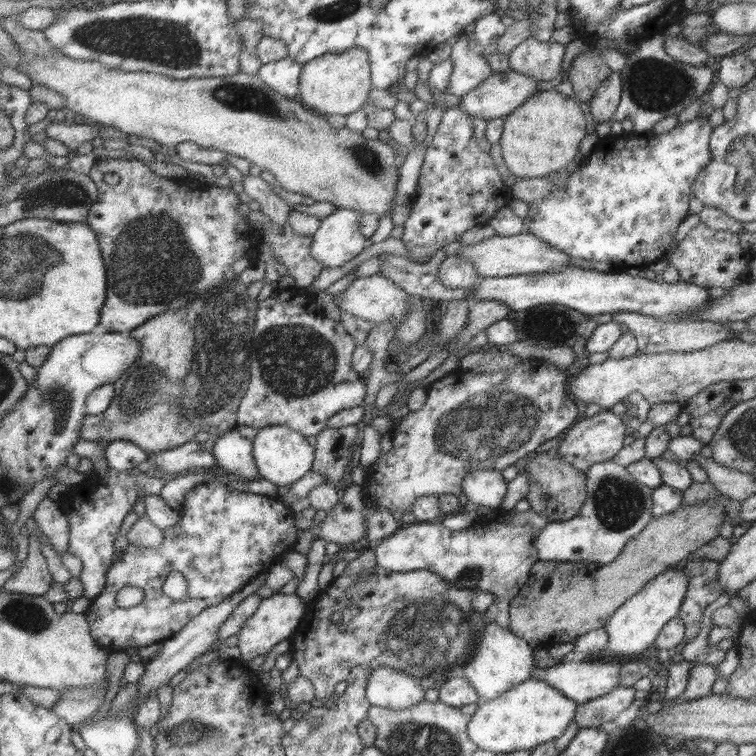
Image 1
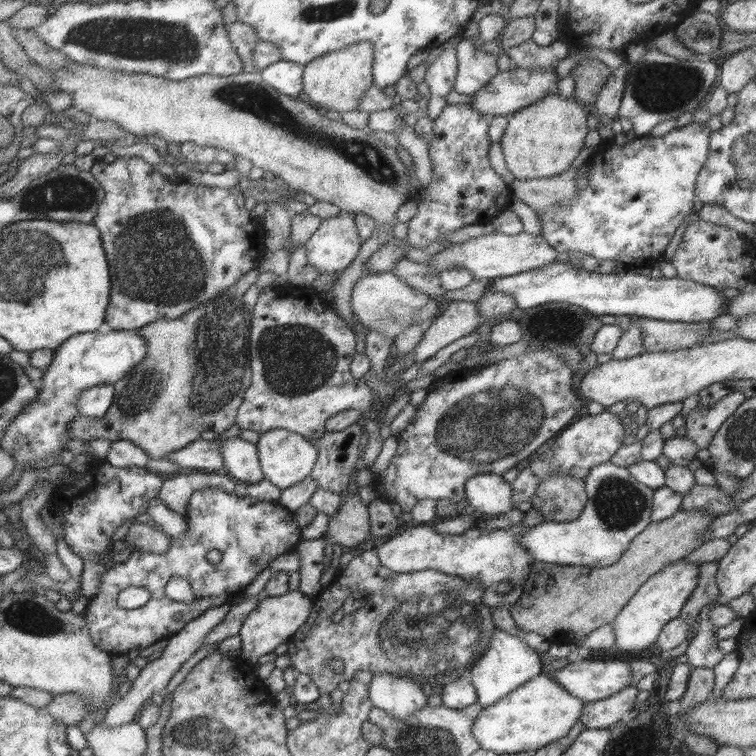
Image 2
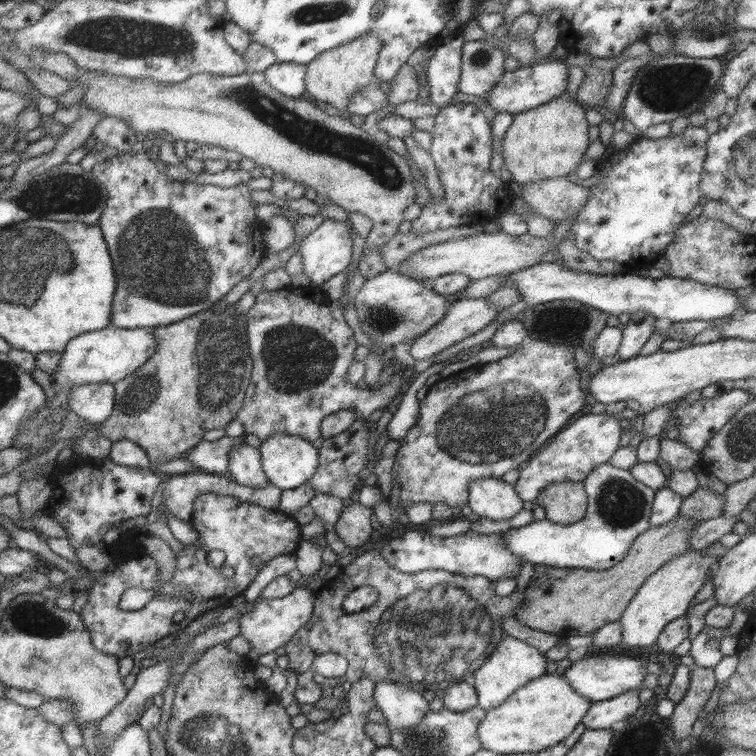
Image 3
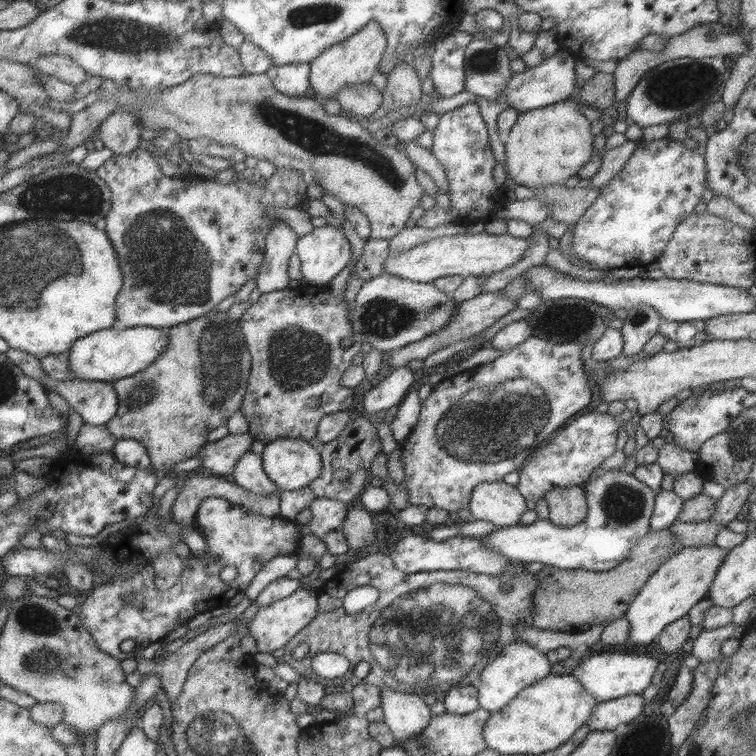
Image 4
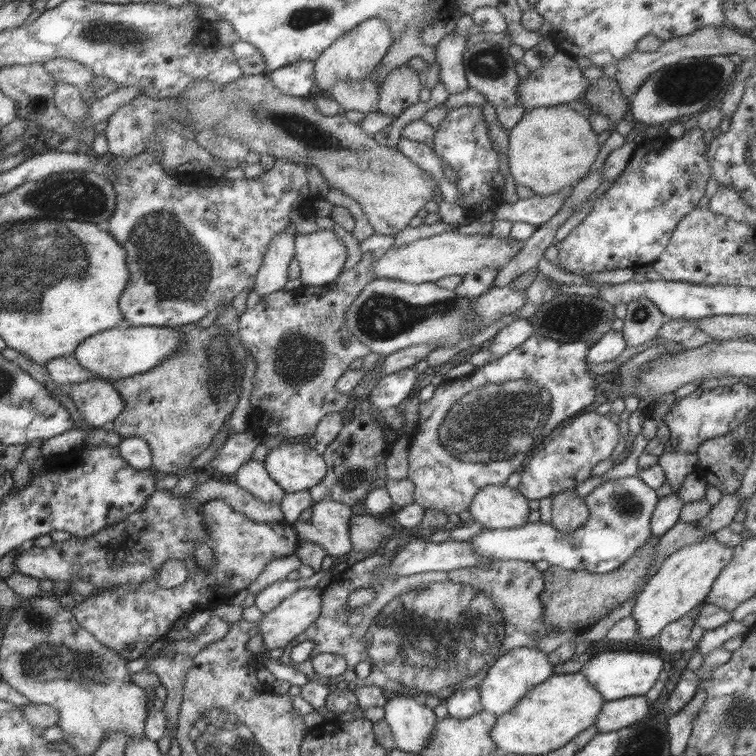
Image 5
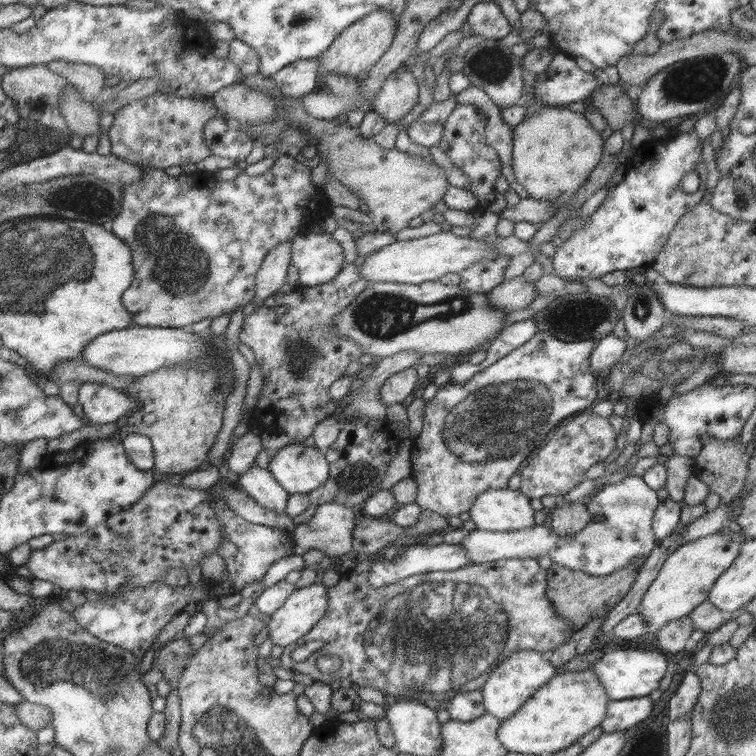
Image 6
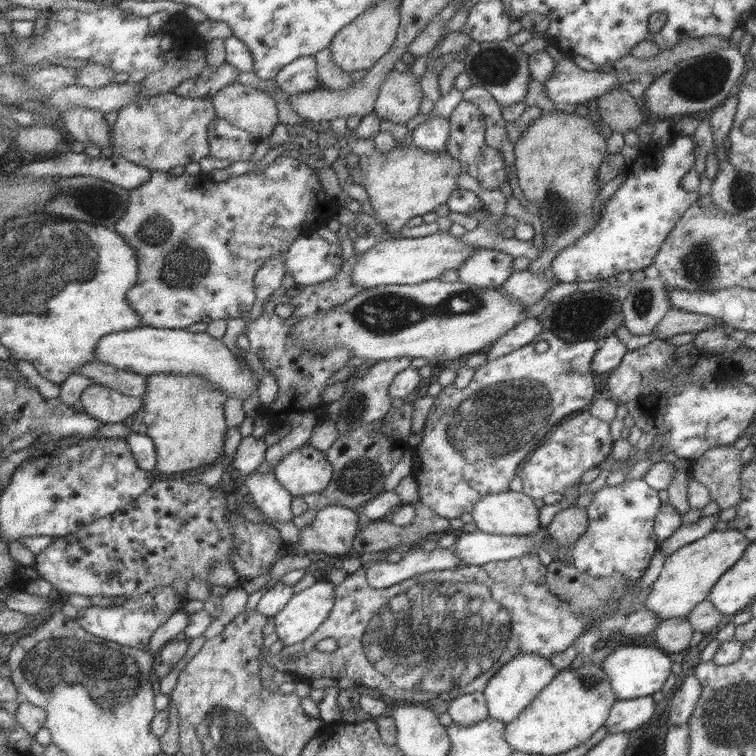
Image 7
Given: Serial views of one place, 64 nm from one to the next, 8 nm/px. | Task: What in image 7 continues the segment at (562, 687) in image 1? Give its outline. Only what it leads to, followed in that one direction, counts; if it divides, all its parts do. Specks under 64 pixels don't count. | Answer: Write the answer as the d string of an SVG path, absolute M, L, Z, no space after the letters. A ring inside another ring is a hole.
M624 645L610 652L599 665L606 674L616 700L627 700L650 696L657 692L671 672L671 663L672 660L667 656L667 652L657 646Z

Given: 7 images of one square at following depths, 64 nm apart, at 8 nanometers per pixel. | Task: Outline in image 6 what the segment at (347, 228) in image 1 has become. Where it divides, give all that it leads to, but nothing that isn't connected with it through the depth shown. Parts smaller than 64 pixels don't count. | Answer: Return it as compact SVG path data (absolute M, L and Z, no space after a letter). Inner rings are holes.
M321 230L294 236L290 264L298 270L297 284L312 287L331 282L345 262L341 246L331 233Z

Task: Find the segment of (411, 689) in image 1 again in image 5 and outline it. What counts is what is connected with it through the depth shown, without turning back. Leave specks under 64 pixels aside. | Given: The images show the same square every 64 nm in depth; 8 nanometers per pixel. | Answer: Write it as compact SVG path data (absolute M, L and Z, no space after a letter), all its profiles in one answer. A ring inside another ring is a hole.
M411 695L391 696L382 709L382 719L389 725L396 748L417 755L426 745L436 721L432 709Z

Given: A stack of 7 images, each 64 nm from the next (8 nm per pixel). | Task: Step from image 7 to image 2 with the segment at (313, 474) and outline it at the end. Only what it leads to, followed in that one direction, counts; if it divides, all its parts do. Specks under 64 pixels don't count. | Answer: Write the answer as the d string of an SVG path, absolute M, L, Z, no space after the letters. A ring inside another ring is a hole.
M276 428L262 432L258 436L256 446L257 458L264 479L273 486L283 490L303 480L310 473L313 463L317 458L317 449L300 434L287 429Z

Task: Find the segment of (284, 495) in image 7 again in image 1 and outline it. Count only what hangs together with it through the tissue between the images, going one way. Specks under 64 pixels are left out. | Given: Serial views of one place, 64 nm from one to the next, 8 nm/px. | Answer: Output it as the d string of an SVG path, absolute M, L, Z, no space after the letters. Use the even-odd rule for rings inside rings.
M235 428L219 435L210 452L216 466L223 468L230 477L249 480L258 478L252 455L252 442L241 436Z

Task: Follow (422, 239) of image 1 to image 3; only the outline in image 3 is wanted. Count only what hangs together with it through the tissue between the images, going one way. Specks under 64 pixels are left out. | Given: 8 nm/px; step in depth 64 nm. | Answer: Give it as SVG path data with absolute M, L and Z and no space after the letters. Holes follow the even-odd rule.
M449 103L436 112L428 152L443 186L443 196L439 202L431 199L420 208L420 214L410 222L410 232L425 234L452 226L484 225L508 209L511 192L489 170L491 135L487 116L472 103Z

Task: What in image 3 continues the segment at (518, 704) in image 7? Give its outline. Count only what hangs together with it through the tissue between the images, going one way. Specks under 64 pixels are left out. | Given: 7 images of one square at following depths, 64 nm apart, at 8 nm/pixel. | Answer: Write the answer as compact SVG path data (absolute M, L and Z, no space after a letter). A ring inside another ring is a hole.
M503 636L501 642L487 655L482 665L473 673L473 686L477 693L477 705L483 710L492 709L503 702L517 687L545 674L546 656L536 648L512 638Z

